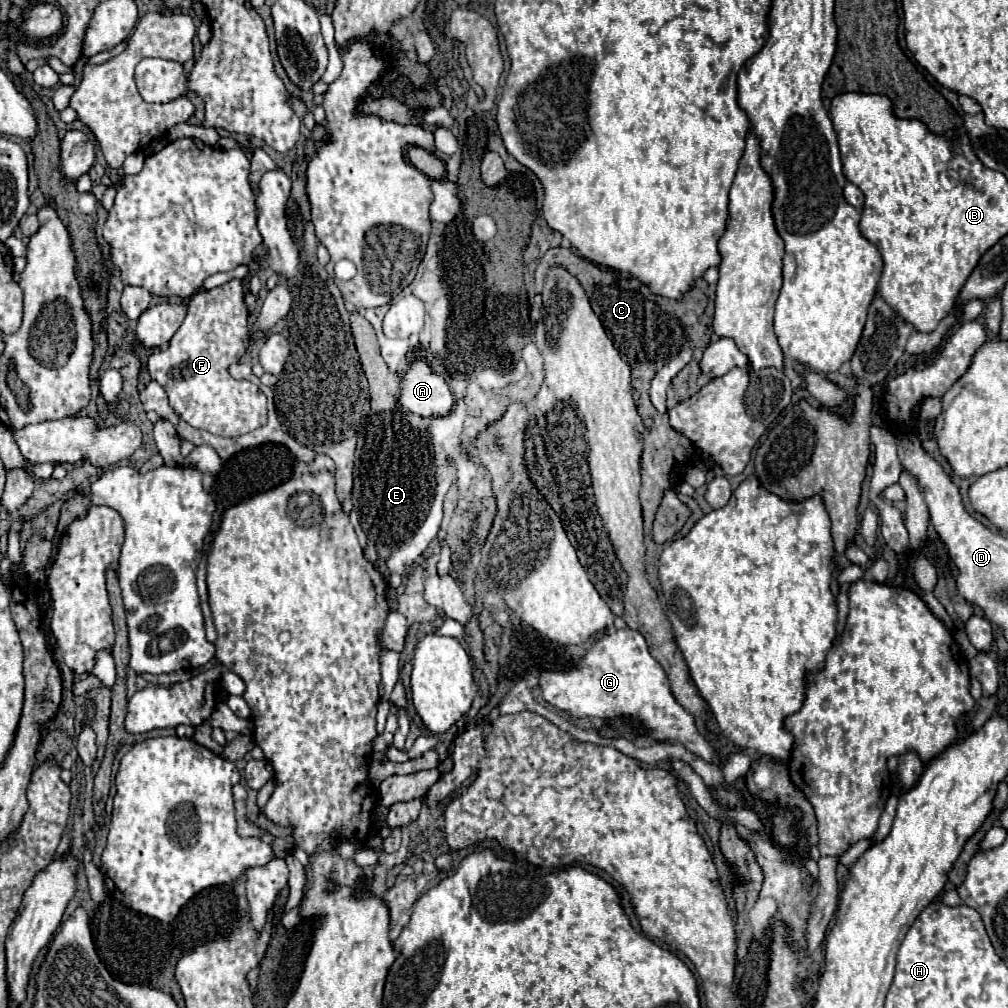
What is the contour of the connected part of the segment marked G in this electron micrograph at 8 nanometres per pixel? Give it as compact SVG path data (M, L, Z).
M615 630L603 636L599 642L591 646L591 650L577 662L577 668L561 670L561 672L543 672L539 678L539 686L543 690L543 698L567 710L575 718L613 718L623 714L637 714L645 722L649 730L657 734L657 740L681 740L683 746L693 754L701 756L707 762L719 764L723 768L725 780L733 784L737 778L749 772L751 762L757 760L743 752L731 752L727 756L719 756L715 748L699 734L695 726L695 718L687 712L673 696L669 688L669 680L663 672L663 666L653 660L649 654L645 638L637 630Z

